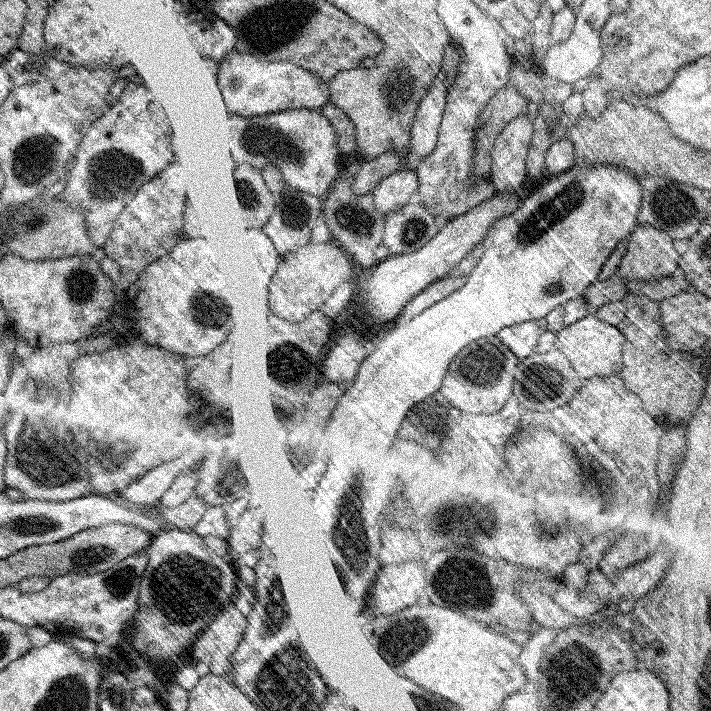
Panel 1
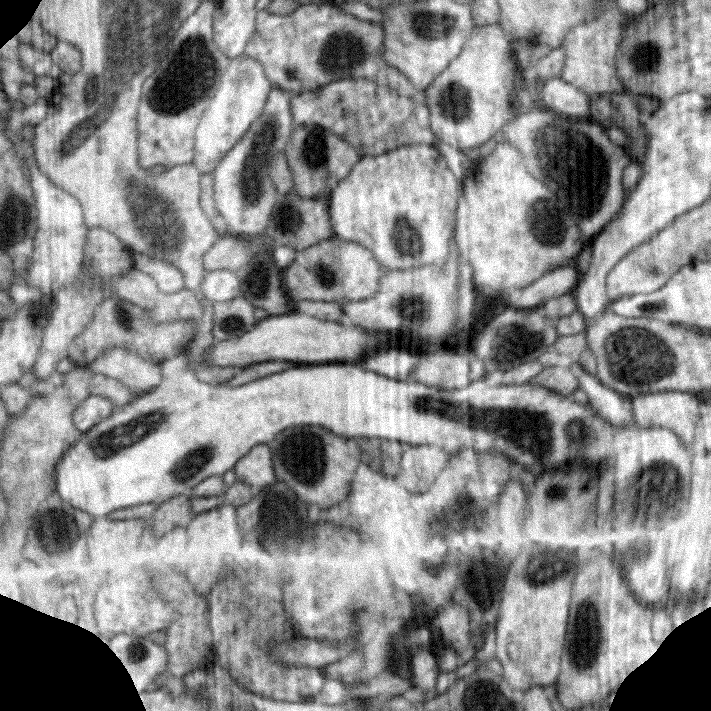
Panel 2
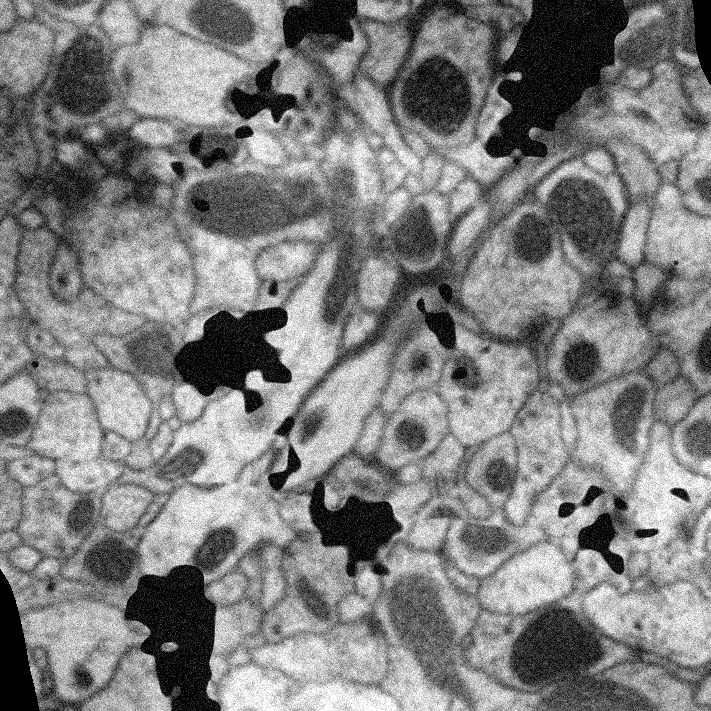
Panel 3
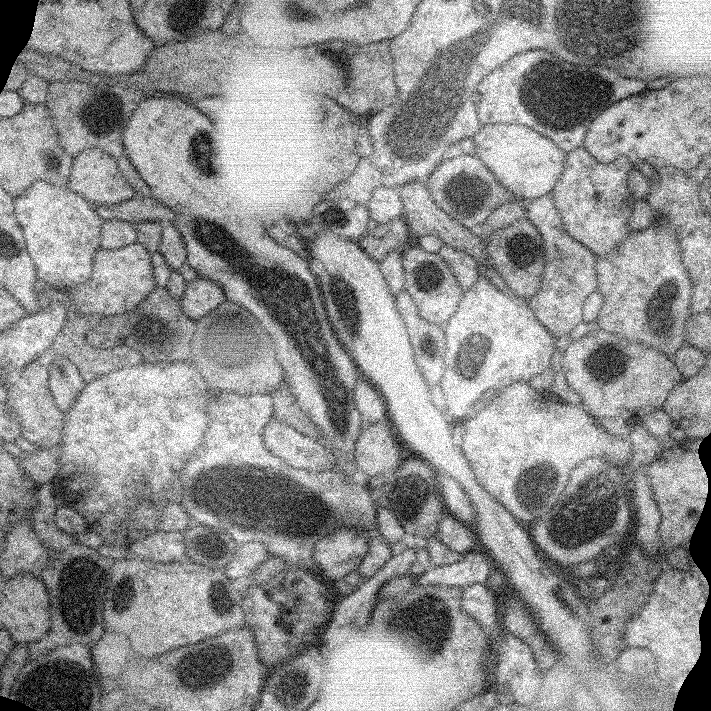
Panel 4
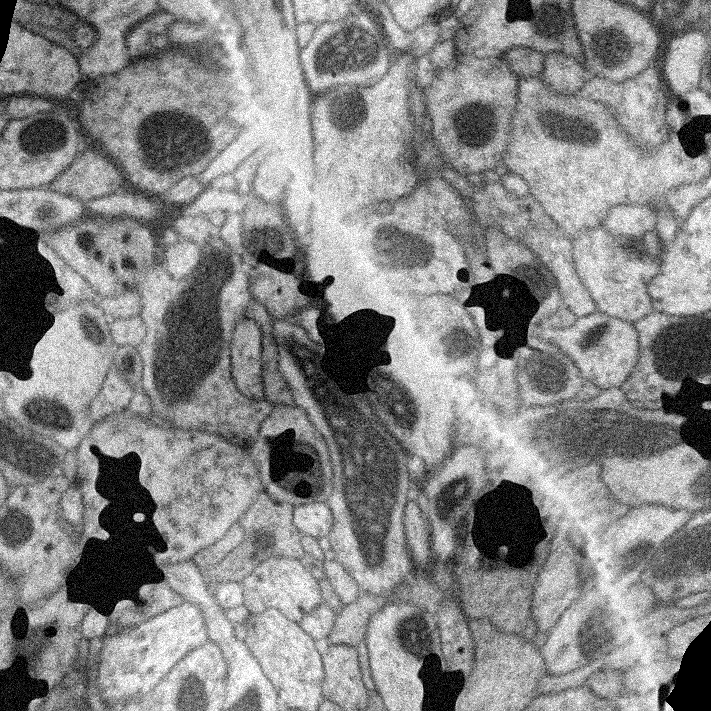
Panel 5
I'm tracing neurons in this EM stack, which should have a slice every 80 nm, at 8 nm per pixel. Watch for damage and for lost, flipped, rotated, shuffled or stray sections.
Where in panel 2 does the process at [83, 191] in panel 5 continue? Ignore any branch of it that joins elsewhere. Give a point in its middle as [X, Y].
[676, 410]

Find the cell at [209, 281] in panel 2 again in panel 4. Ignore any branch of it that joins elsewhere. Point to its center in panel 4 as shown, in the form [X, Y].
[383, 205]

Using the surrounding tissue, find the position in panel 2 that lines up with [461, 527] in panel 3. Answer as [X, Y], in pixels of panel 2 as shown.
[245, 223]

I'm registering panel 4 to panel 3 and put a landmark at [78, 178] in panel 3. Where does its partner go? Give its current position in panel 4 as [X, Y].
[84, 492]

